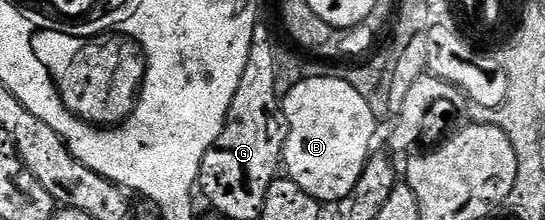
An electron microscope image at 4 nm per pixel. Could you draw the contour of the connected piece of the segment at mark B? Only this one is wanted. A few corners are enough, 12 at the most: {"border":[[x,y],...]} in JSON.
{"border":[[338,75],[281,97],[282,172],[338,203],[367,165],[376,110]]}

